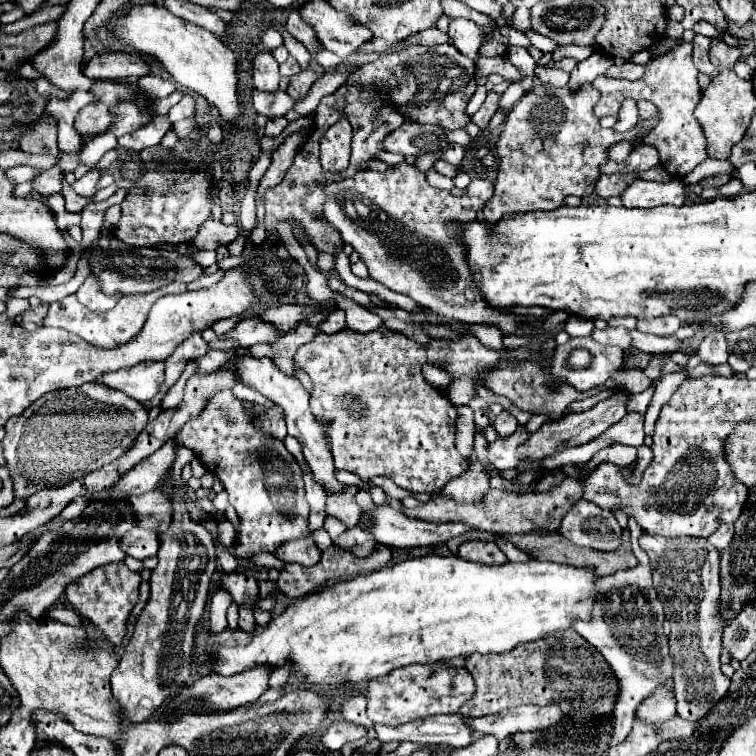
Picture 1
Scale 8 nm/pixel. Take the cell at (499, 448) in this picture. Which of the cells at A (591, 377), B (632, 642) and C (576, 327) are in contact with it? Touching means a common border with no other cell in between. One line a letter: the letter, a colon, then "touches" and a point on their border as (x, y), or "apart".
A: apart
B: apart
C: apart

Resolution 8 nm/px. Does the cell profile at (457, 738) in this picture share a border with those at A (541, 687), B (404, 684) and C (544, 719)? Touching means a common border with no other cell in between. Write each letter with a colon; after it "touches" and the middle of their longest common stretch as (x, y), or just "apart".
A: touches (465, 714)
B: touches (414, 720)
C: touches (473, 727)

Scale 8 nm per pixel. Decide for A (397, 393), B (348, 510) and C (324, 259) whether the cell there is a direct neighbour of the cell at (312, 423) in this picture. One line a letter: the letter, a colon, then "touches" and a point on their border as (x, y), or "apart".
A: touches (328, 431)
B: touches (338, 494)
C: apart

